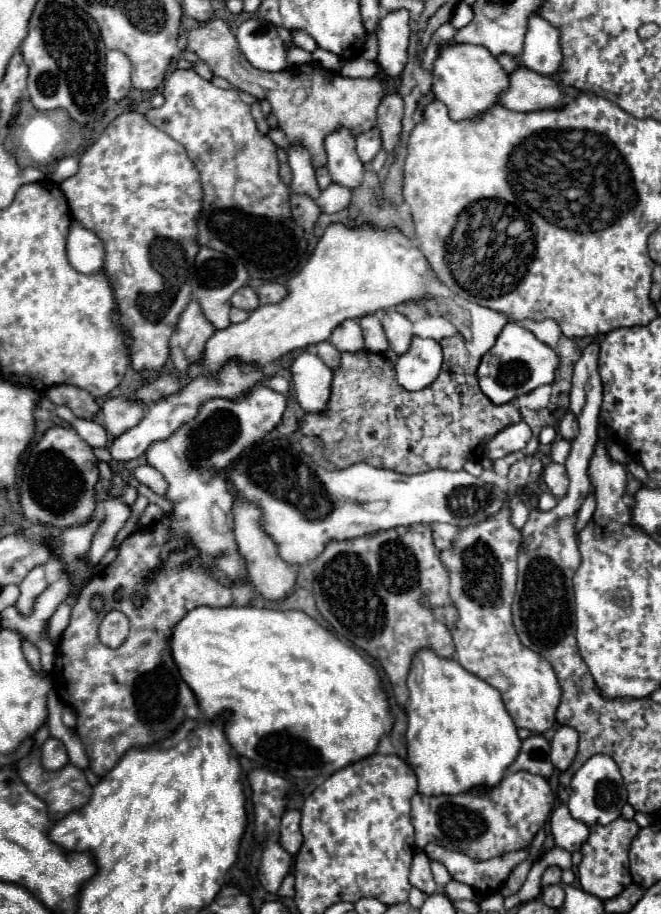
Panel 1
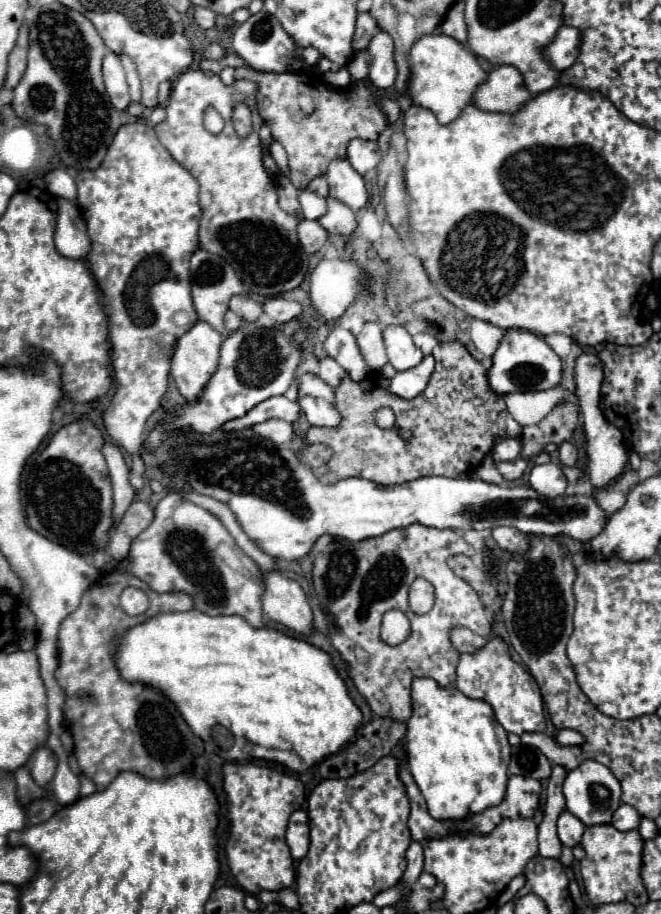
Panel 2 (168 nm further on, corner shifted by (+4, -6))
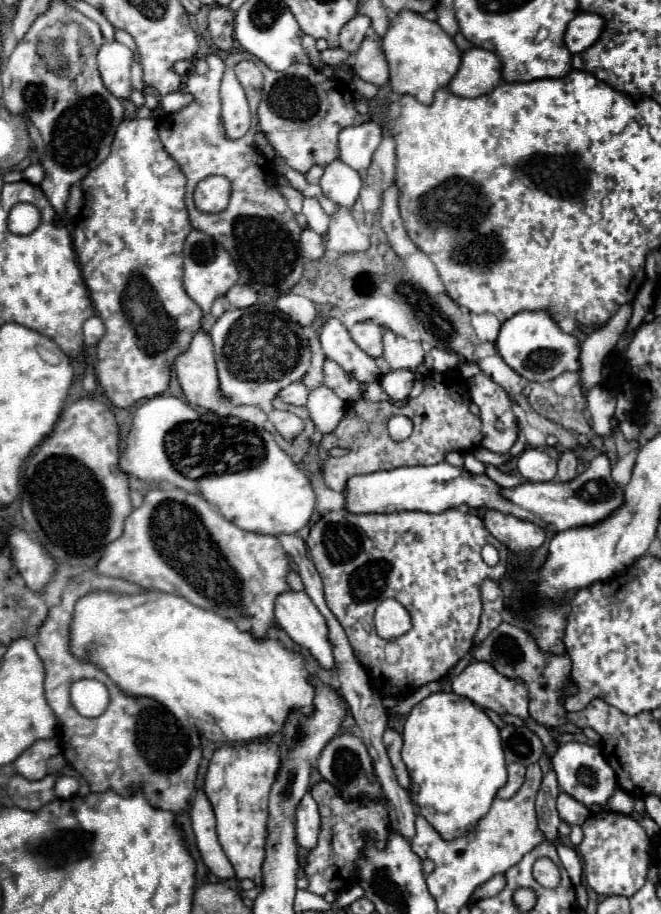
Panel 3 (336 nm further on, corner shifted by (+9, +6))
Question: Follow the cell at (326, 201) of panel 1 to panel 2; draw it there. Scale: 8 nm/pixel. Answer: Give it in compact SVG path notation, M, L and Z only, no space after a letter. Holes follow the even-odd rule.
M327 198L327 214L319 220L319 224L329 232L329 234L341 234L345 238L353 236L355 228L357 228L357 220L355 220L355 212L351 208L347 208L345 204L339 204L337 200Z

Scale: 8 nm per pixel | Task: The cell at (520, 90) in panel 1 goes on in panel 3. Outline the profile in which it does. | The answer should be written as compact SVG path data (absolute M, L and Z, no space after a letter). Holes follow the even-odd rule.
M470 48L462 54L462 64L448 90L456 96L478 98L490 94L502 80L502 60L490 50Z

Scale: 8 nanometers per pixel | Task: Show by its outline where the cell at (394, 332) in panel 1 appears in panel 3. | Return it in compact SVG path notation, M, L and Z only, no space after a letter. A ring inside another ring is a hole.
M384 330L384 358L390 368L410 368L416 370L424 362L424 348L420 342L408 340L392 330Z

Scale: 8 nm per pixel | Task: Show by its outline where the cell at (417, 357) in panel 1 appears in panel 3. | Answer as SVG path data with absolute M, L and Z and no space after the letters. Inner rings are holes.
M390 370L388 374L384 374L380 378L380 386L394 400L406 398L410 394L414 382L416 382L416 372L414 370Z

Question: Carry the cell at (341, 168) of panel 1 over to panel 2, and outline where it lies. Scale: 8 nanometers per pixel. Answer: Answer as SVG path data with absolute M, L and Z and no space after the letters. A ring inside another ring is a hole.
M333 160L327 172L329 180L329 198L335 198L349 206L351 210L359 210L367 204L367 190L363 176L359 176L347 160Z

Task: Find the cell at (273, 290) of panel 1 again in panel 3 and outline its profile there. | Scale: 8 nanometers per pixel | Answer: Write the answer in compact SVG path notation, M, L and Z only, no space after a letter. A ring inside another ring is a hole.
M284 292L276 298L276 308L282 310L284 314L288 314L294 322L302 324L302 326L308 326L314 322L316 318L316 310L314 310L314 304L304 298L304 296L298 296L294 292Z

